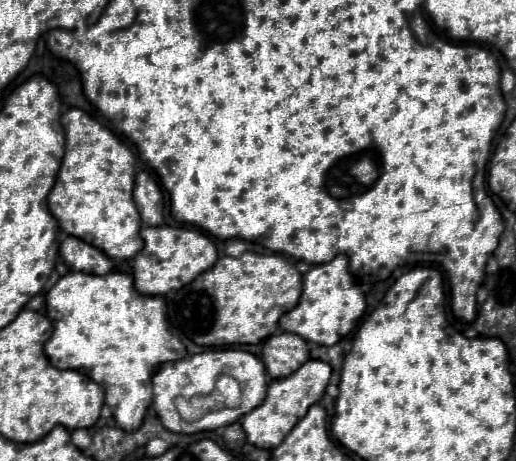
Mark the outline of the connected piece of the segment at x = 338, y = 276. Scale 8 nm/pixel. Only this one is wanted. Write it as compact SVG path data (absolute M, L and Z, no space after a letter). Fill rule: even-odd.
M339 254L327 264L311 266L311 270L303 276L303 294L299 298L299 304L291 312L283 314L279 324L285 332L293 332L309 342L333 346L357 326L363 312L365 296L349 272L347 256Z

